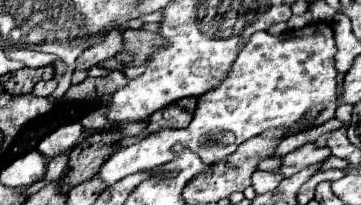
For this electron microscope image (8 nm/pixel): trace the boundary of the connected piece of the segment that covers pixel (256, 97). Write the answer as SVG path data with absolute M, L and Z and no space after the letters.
M324 21L310 23L310 25L306 25L302 29L296 29L296 31L286 31L278 37L270 35L268 31L254 33L250 37L250 41L246 43L246 47L238 53L238 59L234 61L234 67L232 67L230 75L214 91L208 91L206 95L198 97L194 119L188 127L184 127L184 129L162 129L162 131L150 135L148 139L142 139L140 143L136 143L132 147L114 151L102 163L102 167L98 171L98 179L104 185L112 185L112 183L120 181L126 175L132 175L132 173L138 173L138 171L148 171L156 165L162 165L162 163L172 159L172 145L174 143L182 143L184 147L198 153L200 159L206 165L214 165L222 159L226 159L228 155L232 155L240 143L244 143L246 139L250 139L254 135L260 135L268 129L286 129L286 135L300 131L298 123L302 123L302 119L306 117L306 113L312 107L322 107L324 113L334 115L334 111L336 111L334 55L336 55L334 33L332 33L330 23L324 23Z

